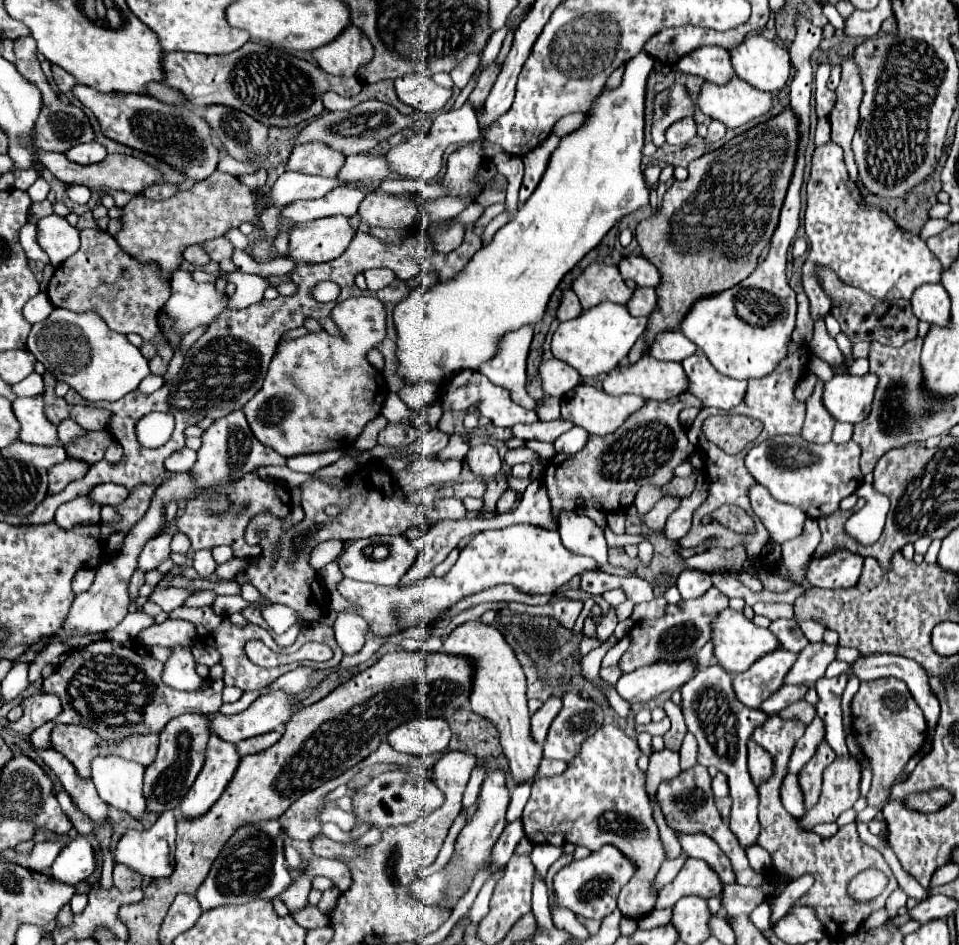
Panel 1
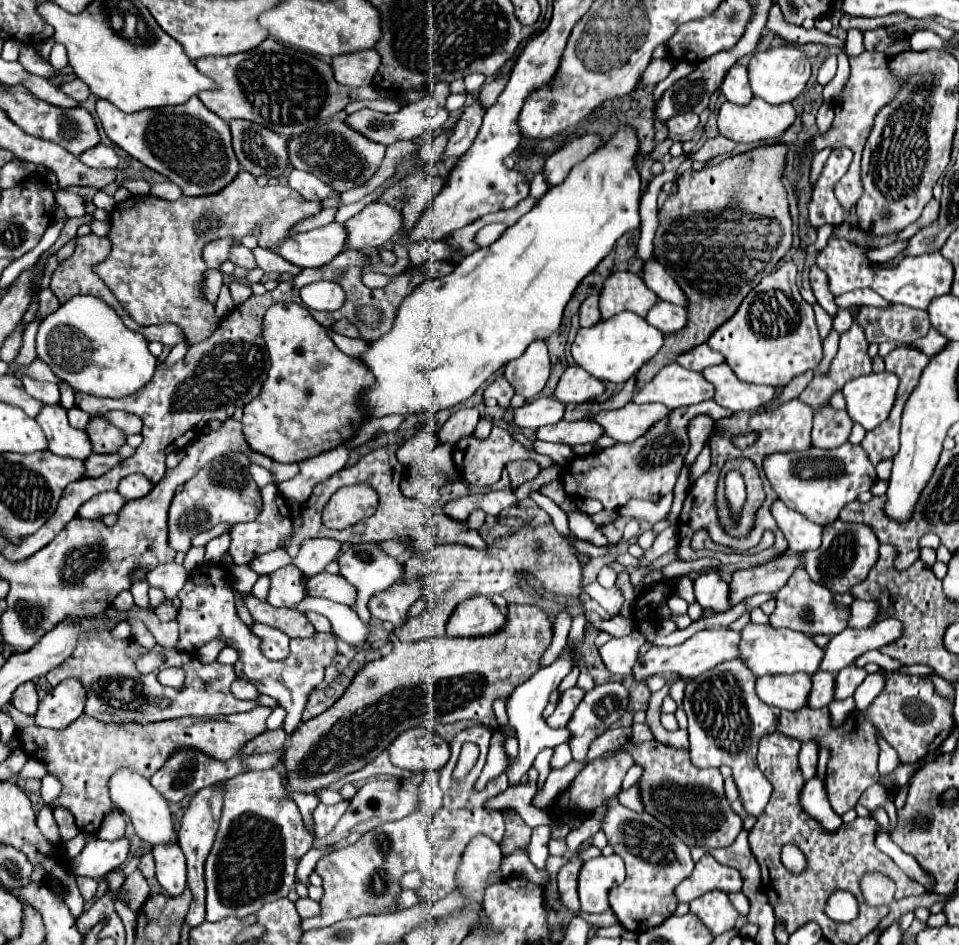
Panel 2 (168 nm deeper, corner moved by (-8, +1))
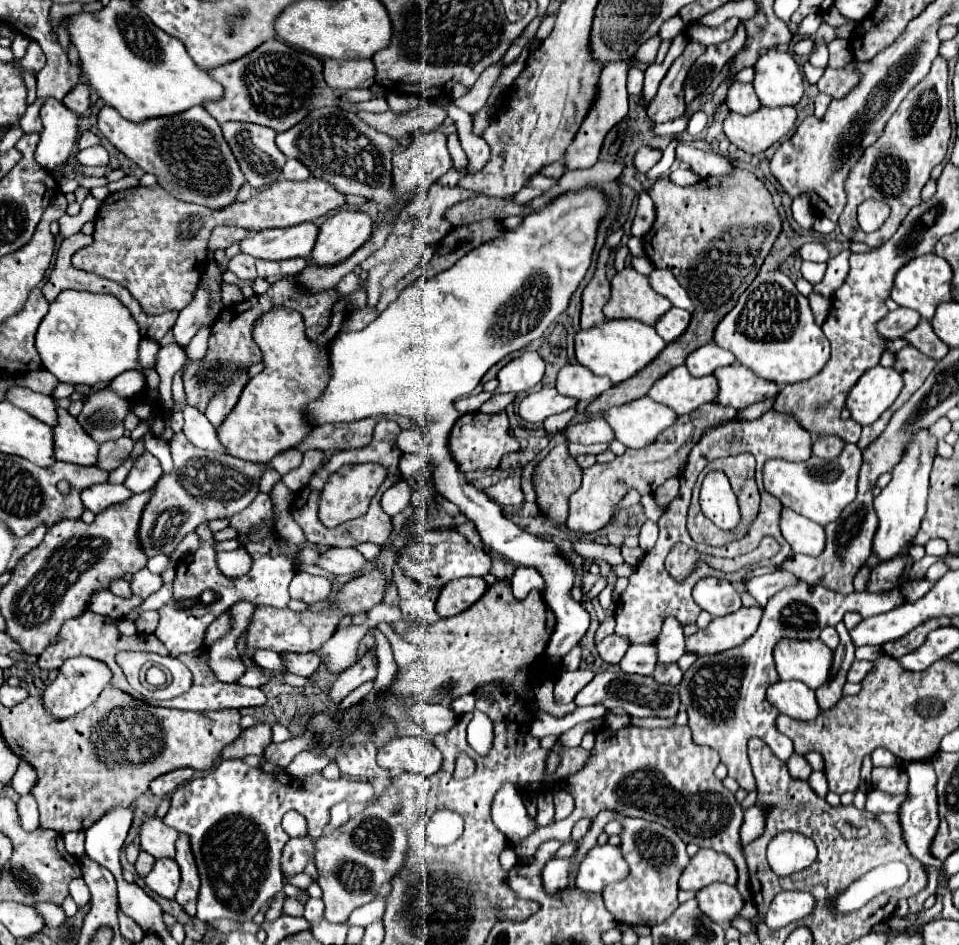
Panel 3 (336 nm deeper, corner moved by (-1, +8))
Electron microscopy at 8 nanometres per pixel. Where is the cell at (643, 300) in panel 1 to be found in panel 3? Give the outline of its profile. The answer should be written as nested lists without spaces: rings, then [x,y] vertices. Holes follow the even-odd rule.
[[[672,307],[664,317],[660,317],[660,321],[656,323],[656,331],[666,343],[672,343],[686,331],[688,323],[690,323],[690,313],[684,309]]]

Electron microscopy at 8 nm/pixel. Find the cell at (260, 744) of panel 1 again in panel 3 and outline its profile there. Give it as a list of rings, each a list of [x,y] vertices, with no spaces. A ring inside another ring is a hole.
[[[264,723],[252,725],[244,729],[236,741],[232,741],[222,749],[222,757],[234,759],[234,757],[246,757],[246,755],[262,755],[272,741],[270,737],[272,737],[270,725],[264,725]]]

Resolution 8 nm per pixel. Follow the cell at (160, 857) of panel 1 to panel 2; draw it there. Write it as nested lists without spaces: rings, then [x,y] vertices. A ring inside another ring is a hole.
[[[177,842],[151,848],[157,868],[157,880],[169,896],[177,896],[185,888],[185,856]]]

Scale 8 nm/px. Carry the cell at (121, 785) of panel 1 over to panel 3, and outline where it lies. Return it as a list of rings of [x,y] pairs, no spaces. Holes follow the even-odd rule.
[[[150,815],[150,817],[144,817],[142,829],[140,829],[140,841],[142,841],[142,849],[146,853],[150,853],[152,857],[174,859],[178,833],[176,833],[176,829],[164,825],[162,819]]]

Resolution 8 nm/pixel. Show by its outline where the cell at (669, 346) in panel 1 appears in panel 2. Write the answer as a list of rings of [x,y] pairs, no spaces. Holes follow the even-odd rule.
[[[699,344],[699,346],[691,348],[689,352],[679,354],[675,362],[681,364],[681,366],[685,366],[685,368],[689,368],[689,370],[701,372],[703,368],[707,368],[707,366],[711,366],[711,364],[721,364],[721,362],[725,362],[725,360],[723,360],[723,356],[721,356],[719,352],[711,350],[707,344]]]

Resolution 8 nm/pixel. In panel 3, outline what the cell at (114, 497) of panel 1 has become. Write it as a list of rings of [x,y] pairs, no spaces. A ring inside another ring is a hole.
[[[144,451],[140,457],[134,459],[134,465],[132,465],[124,485],[132,493],[144,493],[144,491],[150,491],[156,485],[160,475],[162,475],[160,461],[152,453]]]

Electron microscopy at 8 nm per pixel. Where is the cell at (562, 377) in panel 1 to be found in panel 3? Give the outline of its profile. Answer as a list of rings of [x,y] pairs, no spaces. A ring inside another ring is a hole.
[[[580,363],[566,365],[564,369],[560,369],[558,381],[556,381],[556,389],[562,395],[574,397],[578,401],[592,401],[612,387],[614,383],[608,377],[594,375],[588,367]]]

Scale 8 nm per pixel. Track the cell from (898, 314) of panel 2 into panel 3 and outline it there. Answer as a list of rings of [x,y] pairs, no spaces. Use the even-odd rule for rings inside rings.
[[[900,307],[896,311],[890,311],[888,317],[884,317],[884,321],[878,325],[878,329],[886,339],[900,339],[904,337],[904,333],[912,331],[918,323],[920,323],[920,313],[916,313],[914,309]]]

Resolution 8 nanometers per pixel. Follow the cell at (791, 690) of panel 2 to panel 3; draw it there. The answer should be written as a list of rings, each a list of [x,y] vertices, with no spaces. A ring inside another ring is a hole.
[[[778,681],[778,685],[768,689],[768,701],[772,701],[780,713],[800,721],[812,721],[822,711],[814,691],[800,681]]]

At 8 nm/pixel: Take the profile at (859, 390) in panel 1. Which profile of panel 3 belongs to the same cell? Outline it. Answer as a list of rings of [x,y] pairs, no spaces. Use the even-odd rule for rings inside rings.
[[[876,365],[860,377],[848,395],[846,407],[860,425],[872,425],[900,395],[902,377],[896,369]]]

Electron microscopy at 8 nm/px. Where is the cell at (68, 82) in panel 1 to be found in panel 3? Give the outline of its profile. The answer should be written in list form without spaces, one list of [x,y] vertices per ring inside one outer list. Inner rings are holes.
[[[78,83],[78,87],[72,93],[68,93],[68,97],[64,97],[62,103],[68,109],[72,109],[72,113],[76,113],[76,115],[84,113],[88,109],[88,87]]]

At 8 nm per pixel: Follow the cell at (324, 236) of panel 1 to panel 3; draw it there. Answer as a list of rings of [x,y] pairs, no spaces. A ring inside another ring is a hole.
[[[300,223],[286,229],[264,229],[240,241],[240,251],[266,261],[308,257],[316,243],[318,227],[314,223]]]

